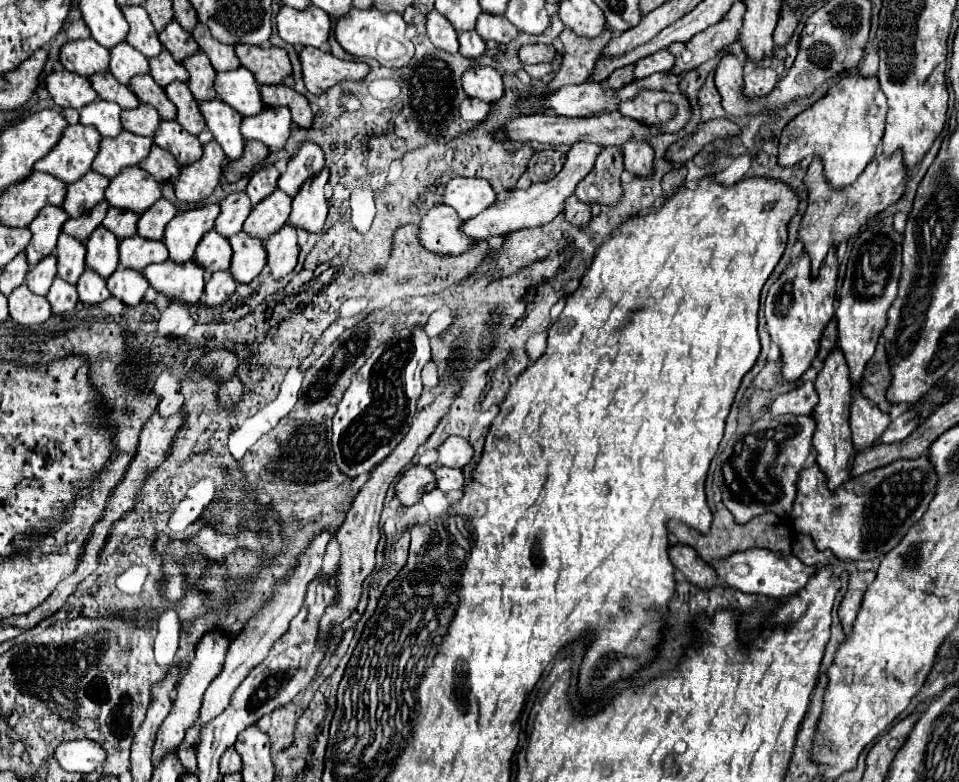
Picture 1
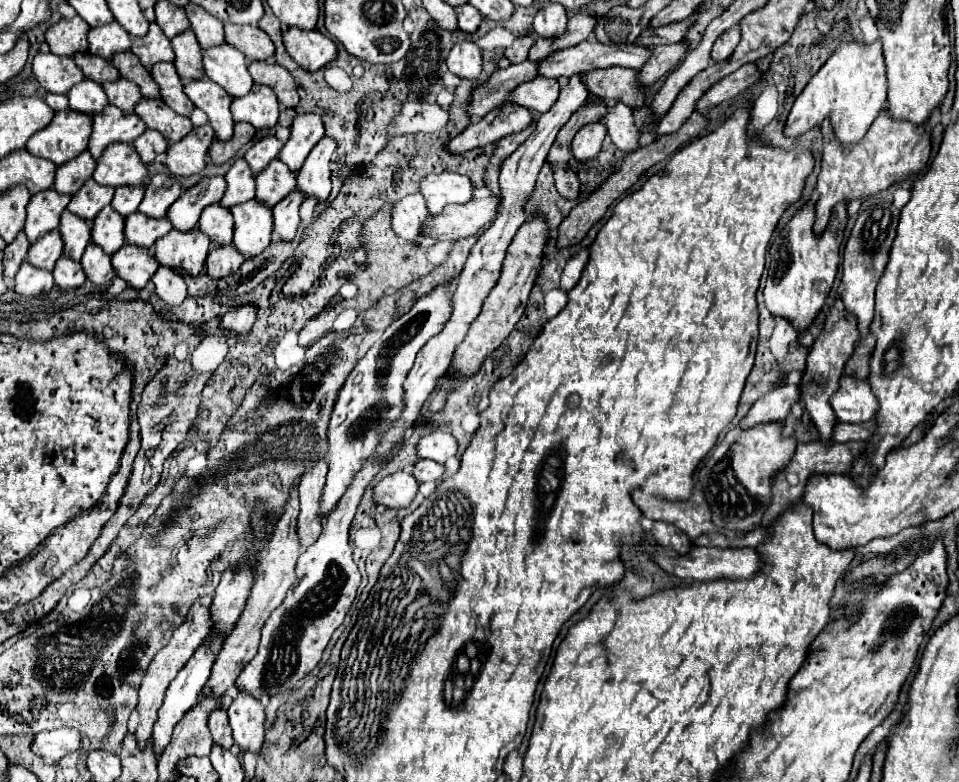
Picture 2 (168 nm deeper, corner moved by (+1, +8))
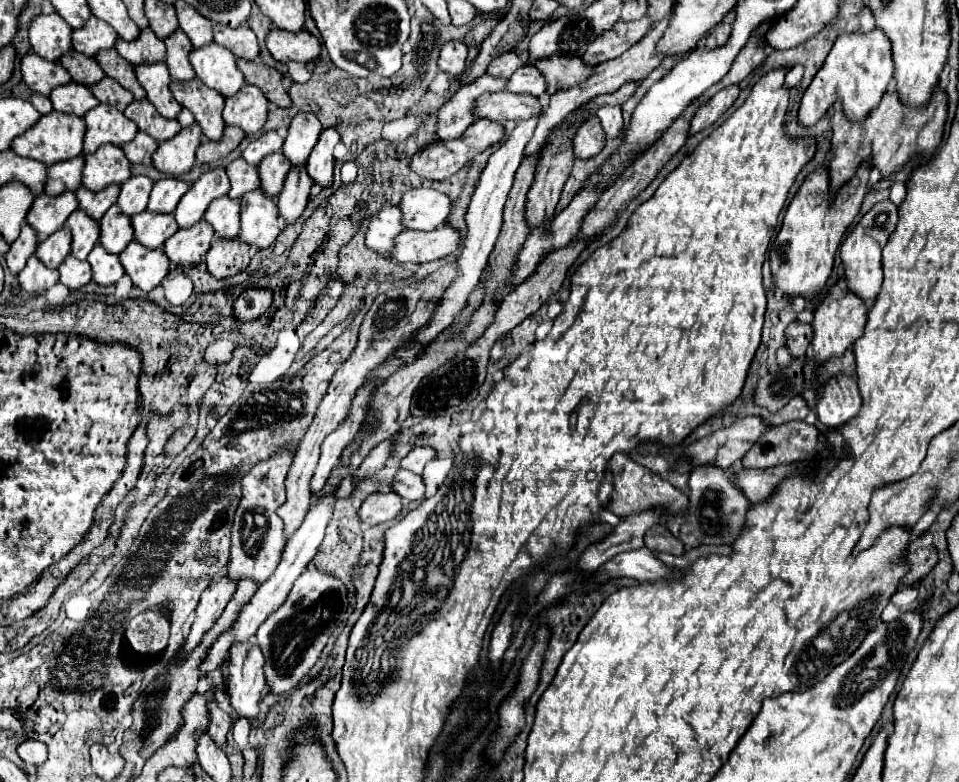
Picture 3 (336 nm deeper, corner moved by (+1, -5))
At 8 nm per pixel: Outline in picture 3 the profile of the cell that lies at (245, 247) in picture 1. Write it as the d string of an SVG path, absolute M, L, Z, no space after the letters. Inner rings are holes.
M262 189L250 191L242 197L242 229L240 239L254 249L270 247L280 233L278 205L266 197Z

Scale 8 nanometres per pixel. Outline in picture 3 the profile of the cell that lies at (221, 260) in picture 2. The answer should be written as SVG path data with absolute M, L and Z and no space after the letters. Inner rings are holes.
M214 237L212 239L212 245L206 253L206 265L212 277L216 279L232 277L244 271L248 263L250 263L250 247L244 241L240 241L238 237L234 239Z

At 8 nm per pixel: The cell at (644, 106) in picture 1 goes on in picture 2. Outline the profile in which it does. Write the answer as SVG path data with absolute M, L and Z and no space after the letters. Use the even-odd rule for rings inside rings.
M604 68L604 70L590 70L584 76L588 90L596 96L604 96L608 104L624 104L628 108L642 108L646 106L646 92L638 80L638 70L630 68Z

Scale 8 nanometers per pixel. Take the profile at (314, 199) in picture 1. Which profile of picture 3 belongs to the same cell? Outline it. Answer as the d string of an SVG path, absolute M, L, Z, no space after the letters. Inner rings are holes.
M334 127L322 129L320 139L316 143L316 147L312 149L306 169L308 175L314 179L314 183L318 183L320 187L328 187L332 185L332 171L334 171L334 147L340 141L340 135Z

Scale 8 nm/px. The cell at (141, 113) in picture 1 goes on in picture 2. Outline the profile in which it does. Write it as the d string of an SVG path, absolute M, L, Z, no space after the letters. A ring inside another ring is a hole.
M120 80L116 84L104 84L104 90L108 94L108 100L112 106L124 110L124 112L134 112L136 104L144 98L140 88L128 80Z

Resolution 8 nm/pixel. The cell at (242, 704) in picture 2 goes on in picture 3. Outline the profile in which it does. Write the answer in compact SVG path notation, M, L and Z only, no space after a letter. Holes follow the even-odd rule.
M256 639L234 641L228 651L226 687L230 705L238 717L256 717L262 691L266 687L264 655Z

